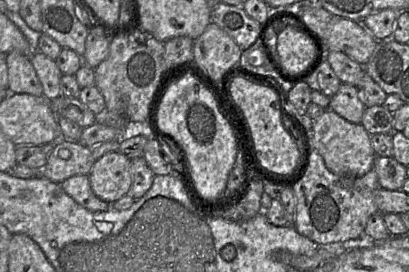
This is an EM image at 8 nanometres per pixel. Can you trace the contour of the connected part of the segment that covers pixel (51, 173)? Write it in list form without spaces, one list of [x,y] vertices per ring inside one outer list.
[[[59,139],[53,143],[53,150],[41,169],[41,176],[61,184],[72,176],[88,175],[95,161],[91,148],[79,142]]]

